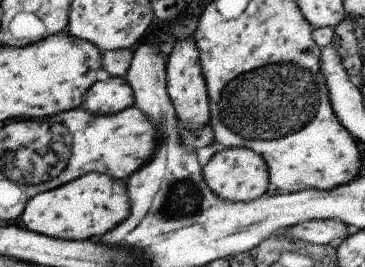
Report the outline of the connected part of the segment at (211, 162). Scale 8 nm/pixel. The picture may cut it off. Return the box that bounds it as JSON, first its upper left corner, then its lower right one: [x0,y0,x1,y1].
[202,147,270,203]

